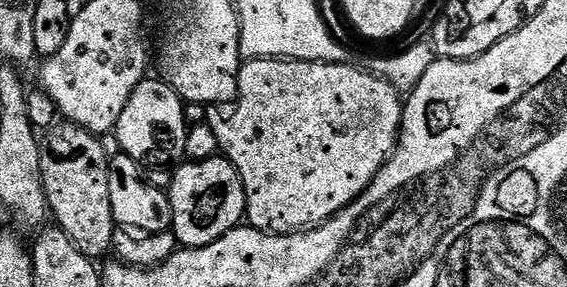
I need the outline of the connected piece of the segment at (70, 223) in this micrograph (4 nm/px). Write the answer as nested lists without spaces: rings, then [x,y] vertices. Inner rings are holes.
[[[56,124],[40,138],[40,171],[44,181],[44,194],[48,198],[48,208],[55,225],[70,236],[74,248],[88,258],[100,260],[112,249],[117,222],[110,206],[110,189],[108,179],[109,155],[105,154],[99,137],[71,124]]]

